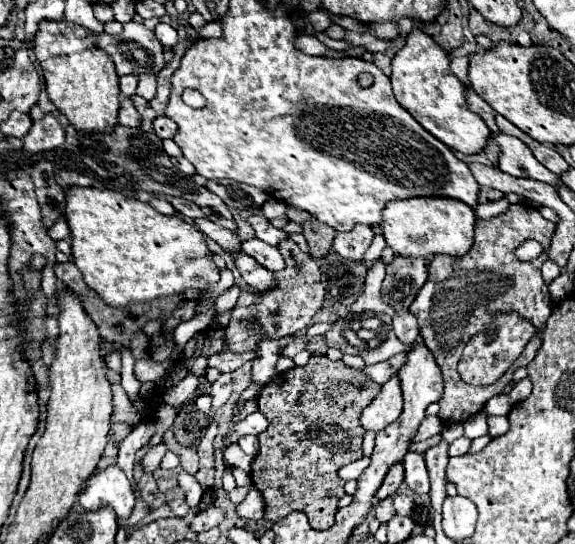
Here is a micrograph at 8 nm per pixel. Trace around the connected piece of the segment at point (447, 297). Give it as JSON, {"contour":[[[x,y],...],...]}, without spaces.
{"contour":[[[511,205],[509,211],[495,215],[487,221],[477,219],[475,223],[475,243],[471,251],[463,257],[449,257],[449,255],[435,255],[429,263],[429,279],[421,287],[419,295],[411,303],[411,313],[419,319],[419,327],[423,327],[423,341],[427,349],[433,353],[435,361],[439,363],[445,379],[445,393],[439,399],[441,411],[439,417],[447,423],[463,423],[475,413],[479,413],[485,403],[503,393],[507,383],[513,377],[513,371],[517,367],[529,365],[539,347],[541,337],[535,335],[527,349],[521,353],[521,357],[515,361],[515,367],[511,367],[497,383],[487,387],[473,387],[461,381],[457,373],[457,361],[463,351],[463,347],[469,343],[469,339],[477,331],[489,331],[491,321],[499,313],[511,313],[517,311],[523,319],[531,319],[531,323],[543,331],[547,325],[547,319],[553,311],[553,301],[549,297],[549,289],[541,277],[541,265],[547,261],[547,251],[543,251],[533,261],[519,261],[515,257],[515,249],[529,239],[539,241],[545,249],[551,243],[551,237],[555,233],[555,223],[541,217],[541,213],[535,207],[529,205]]]}

